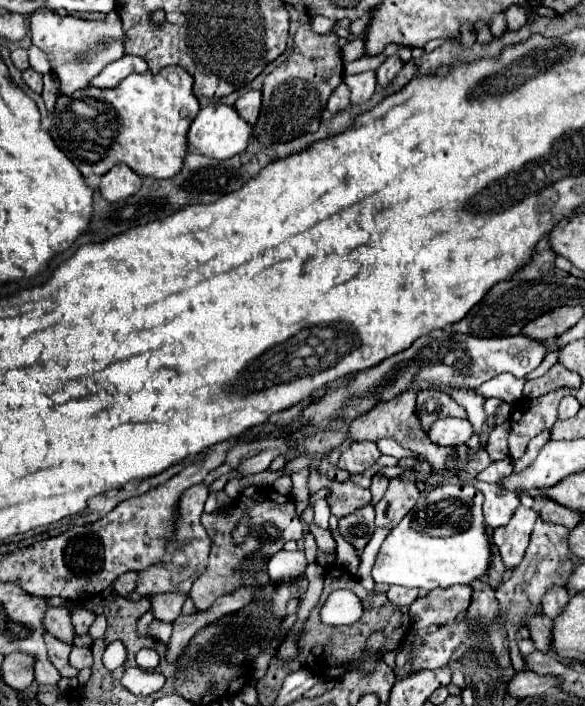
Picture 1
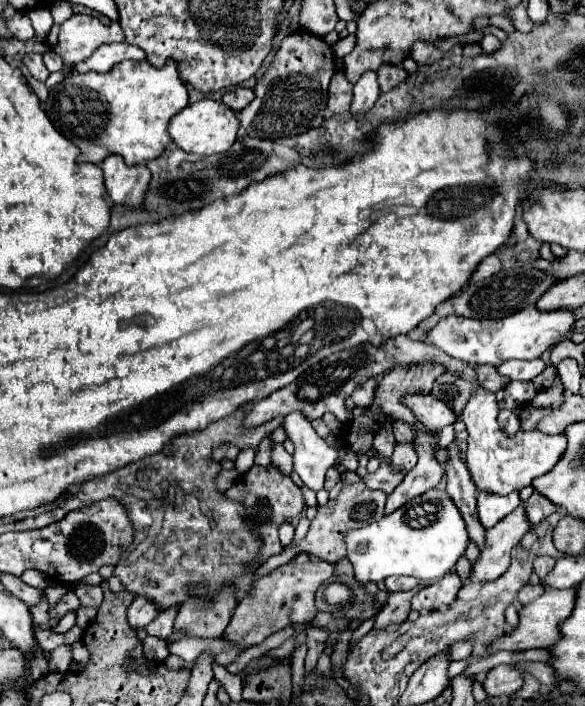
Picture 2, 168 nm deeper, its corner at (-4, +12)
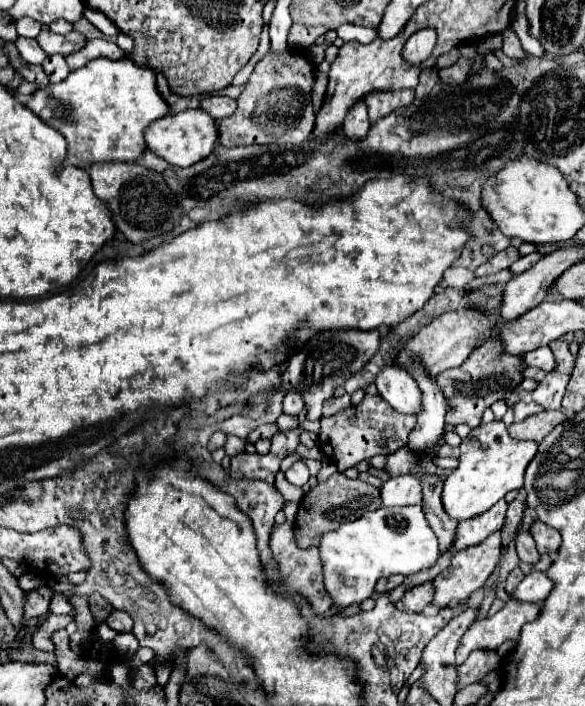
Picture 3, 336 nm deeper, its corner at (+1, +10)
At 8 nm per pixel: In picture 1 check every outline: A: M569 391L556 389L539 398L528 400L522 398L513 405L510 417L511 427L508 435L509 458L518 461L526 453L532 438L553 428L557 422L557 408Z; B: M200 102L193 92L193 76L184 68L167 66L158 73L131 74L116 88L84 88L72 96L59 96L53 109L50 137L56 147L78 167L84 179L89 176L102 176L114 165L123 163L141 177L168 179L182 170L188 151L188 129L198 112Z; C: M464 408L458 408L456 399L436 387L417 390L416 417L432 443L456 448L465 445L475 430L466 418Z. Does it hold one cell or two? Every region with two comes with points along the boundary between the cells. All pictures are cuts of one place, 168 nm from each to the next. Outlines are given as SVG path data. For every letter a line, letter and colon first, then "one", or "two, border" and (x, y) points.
A: one
B: one
C: two, border (459, 418), (449, 416), (438, 419), (430, 427), (427, 435)

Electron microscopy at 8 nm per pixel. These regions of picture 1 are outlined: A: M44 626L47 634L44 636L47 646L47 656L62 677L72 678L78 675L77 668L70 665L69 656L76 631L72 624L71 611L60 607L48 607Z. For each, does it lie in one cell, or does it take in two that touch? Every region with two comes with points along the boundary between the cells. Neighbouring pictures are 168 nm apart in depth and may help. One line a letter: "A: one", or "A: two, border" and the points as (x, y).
A: two, border (47, 633), (49, 632), (71, 647)

